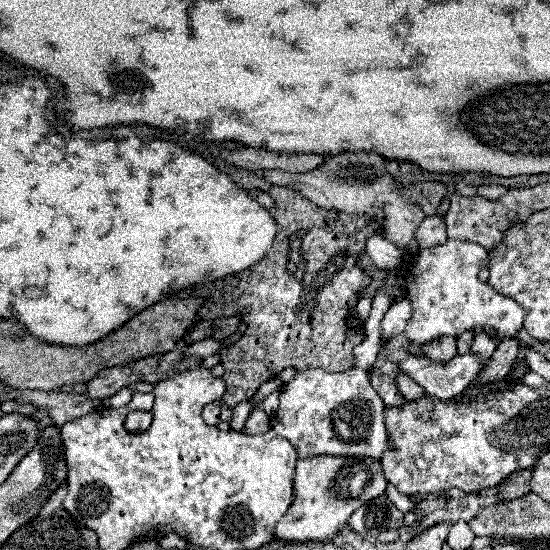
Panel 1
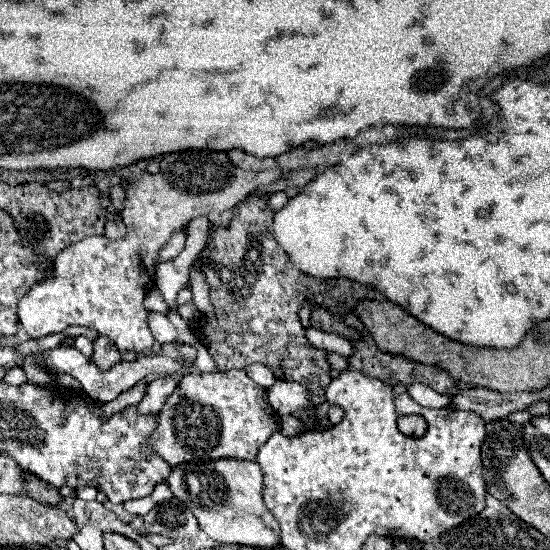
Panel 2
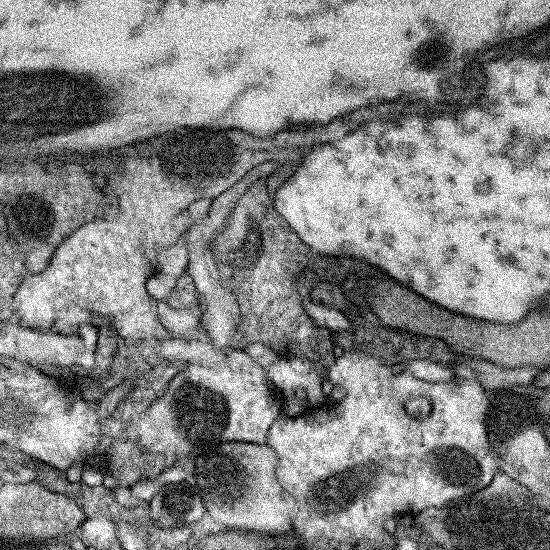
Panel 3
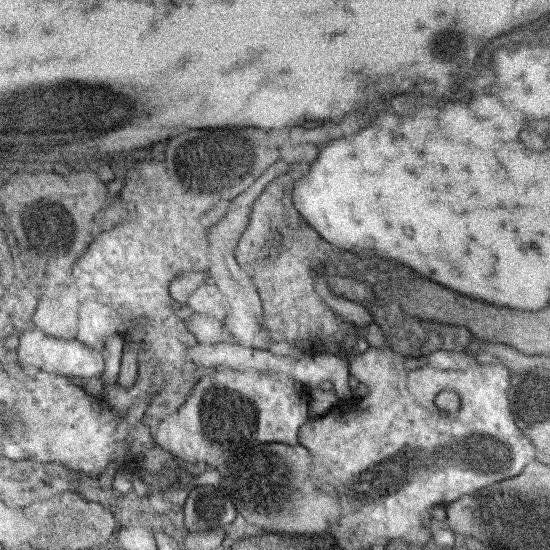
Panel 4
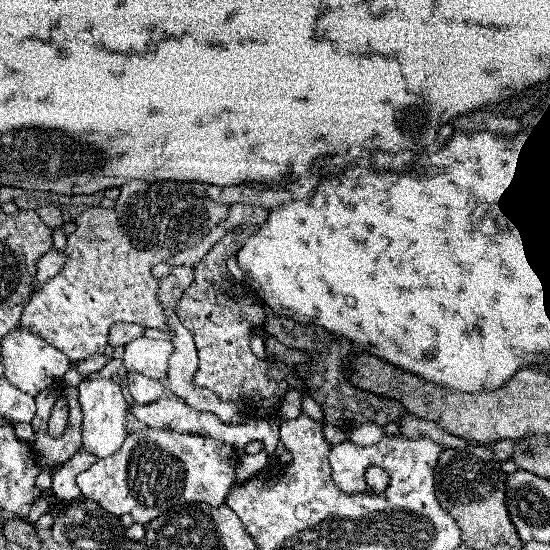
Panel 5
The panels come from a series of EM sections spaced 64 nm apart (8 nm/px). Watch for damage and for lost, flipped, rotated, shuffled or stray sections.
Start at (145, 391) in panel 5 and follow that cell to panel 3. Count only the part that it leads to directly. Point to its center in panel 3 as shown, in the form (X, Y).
(183, 322)

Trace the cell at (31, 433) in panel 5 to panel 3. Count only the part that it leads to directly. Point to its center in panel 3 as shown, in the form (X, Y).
(56, 372)

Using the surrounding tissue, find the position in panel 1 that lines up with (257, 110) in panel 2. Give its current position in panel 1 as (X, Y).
(292, 110)

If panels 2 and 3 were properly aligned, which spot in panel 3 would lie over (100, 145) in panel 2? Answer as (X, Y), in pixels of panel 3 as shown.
(96, 131)

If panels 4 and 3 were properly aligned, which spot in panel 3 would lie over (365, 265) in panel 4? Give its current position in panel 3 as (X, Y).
(344, 271)

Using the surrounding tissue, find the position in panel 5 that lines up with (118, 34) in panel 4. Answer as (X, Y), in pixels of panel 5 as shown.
(80, 80)

